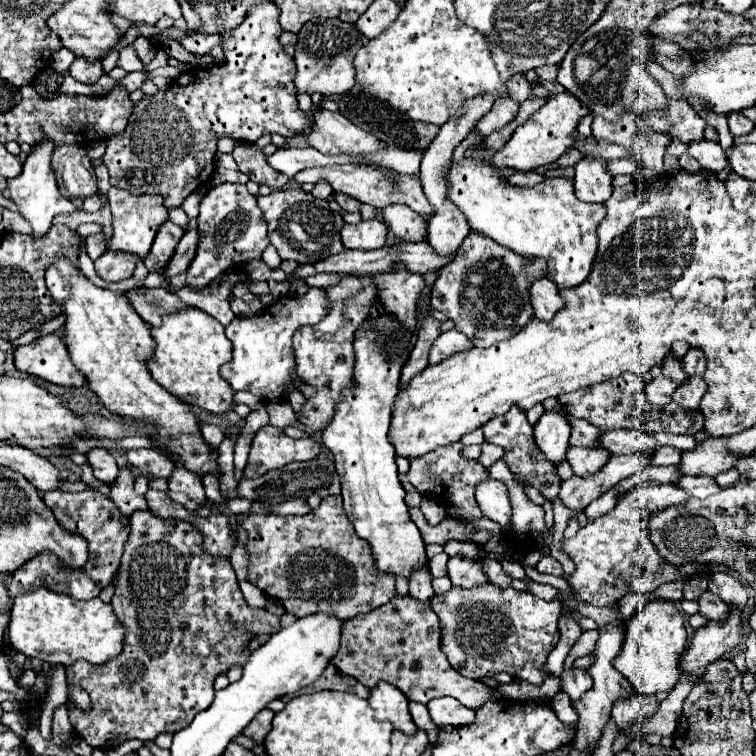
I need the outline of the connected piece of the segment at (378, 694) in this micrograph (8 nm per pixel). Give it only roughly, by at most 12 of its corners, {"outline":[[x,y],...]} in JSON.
{"outline":[[392,684],[370,688],[368,702],[378,720],[404,734],[416,732],[408,700]]}

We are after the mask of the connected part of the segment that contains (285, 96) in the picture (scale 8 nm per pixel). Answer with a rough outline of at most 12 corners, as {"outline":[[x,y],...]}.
{"outline":[[274,2],[134,106],[106,142],[112,186],[174,208],[222,136],[312,122]]}

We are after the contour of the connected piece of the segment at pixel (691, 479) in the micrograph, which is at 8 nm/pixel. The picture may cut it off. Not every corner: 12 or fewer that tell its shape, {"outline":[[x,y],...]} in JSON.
{"outline":[[684,476],[680,488],[694,498],[708,498],[720,486],[708,476]]}

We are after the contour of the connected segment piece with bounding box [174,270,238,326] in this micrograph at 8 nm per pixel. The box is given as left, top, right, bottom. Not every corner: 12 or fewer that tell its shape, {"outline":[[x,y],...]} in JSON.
{"outline":[[230,270],[202,292],[178,288],[174,294],[190,306],[228,324],[234,314],[228,298],[238,282]]}

